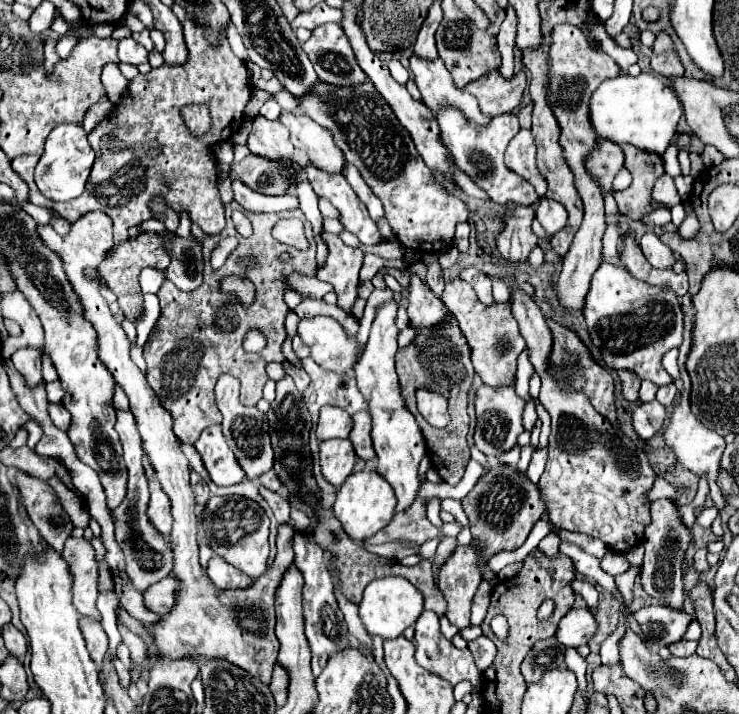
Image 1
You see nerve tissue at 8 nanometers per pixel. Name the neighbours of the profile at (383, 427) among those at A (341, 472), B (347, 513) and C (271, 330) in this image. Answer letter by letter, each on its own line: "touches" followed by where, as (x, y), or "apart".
A: apart
B: touches (391, 489)
C: apart

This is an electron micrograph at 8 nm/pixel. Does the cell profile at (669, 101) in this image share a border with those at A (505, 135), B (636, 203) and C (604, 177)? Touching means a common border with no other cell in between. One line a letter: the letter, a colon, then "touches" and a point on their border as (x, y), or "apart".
A: apart
B: touches (642, 150)
C: touches (610, 141)

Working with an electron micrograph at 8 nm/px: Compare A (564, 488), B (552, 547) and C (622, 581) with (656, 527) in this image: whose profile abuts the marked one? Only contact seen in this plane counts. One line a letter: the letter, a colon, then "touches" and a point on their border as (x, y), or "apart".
A: touches (647, 524)
B: apart
C: touches (639, 573)

